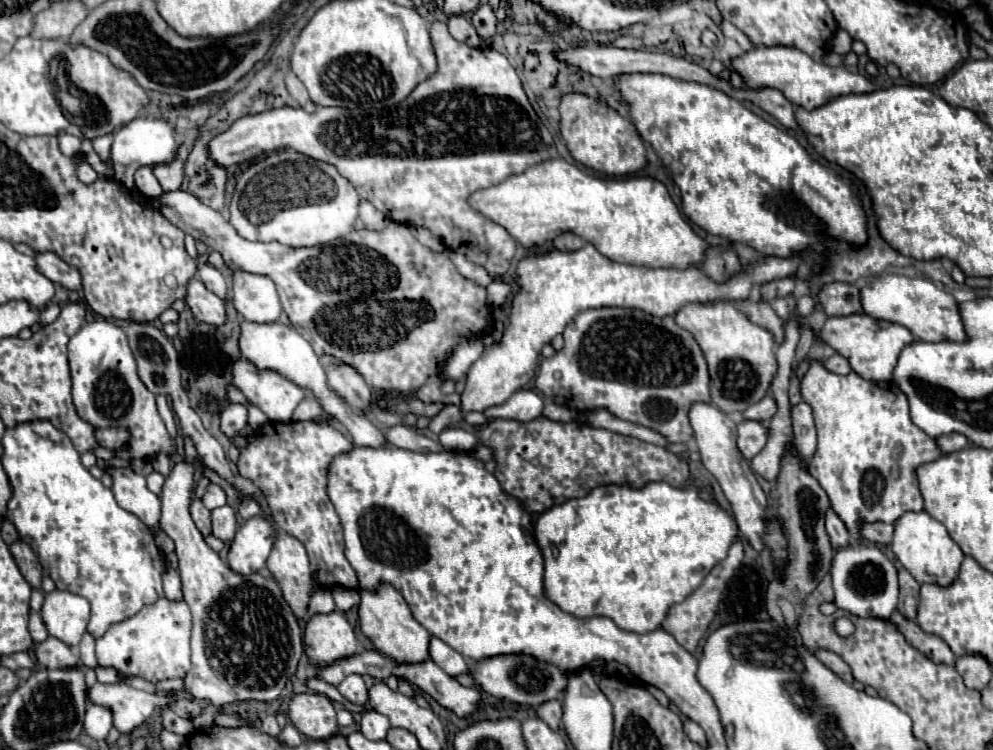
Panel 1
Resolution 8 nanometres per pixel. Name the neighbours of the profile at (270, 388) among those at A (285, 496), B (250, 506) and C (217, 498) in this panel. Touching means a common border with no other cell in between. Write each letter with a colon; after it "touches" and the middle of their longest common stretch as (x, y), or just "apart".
A: touches (279, 422)
B: apart
C: apart

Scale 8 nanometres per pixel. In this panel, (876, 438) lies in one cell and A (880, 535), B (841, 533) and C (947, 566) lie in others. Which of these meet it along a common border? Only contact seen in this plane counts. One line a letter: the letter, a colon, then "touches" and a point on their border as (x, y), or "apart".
A: touches (872, 522)
B: touches (843, 522)
C: touches (907, 511)

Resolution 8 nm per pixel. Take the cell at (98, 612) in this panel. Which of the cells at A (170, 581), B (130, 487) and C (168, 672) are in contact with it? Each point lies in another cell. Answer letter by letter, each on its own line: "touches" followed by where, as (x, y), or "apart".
A: touches (162, 582)
B: touches (130, 511)
C: touches (130, 616)

